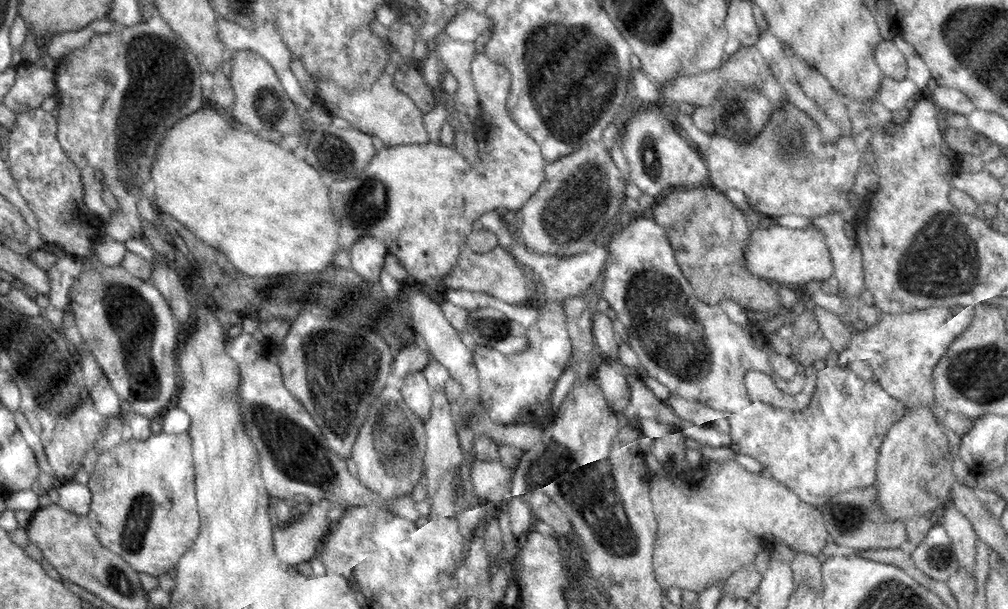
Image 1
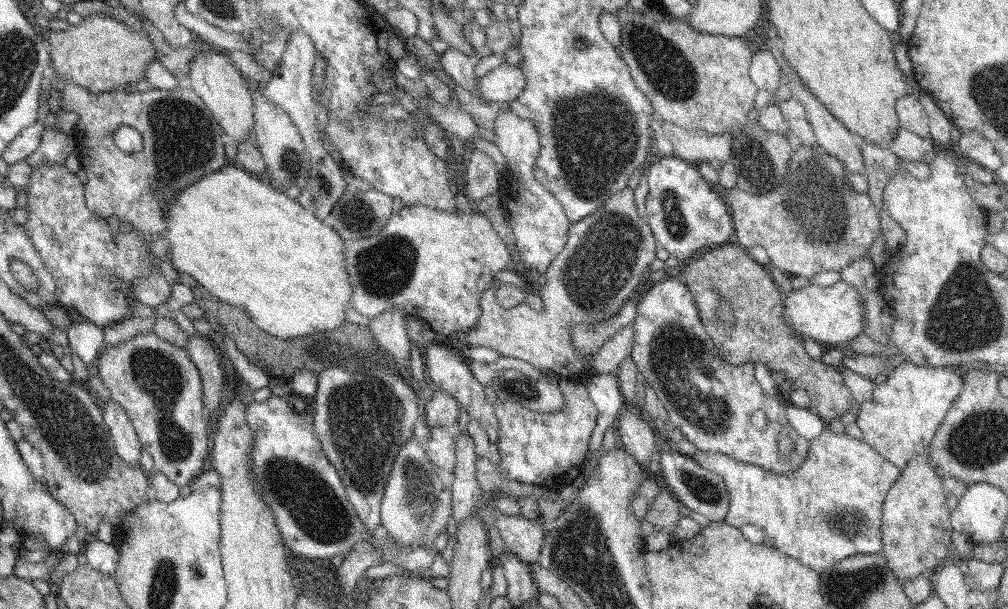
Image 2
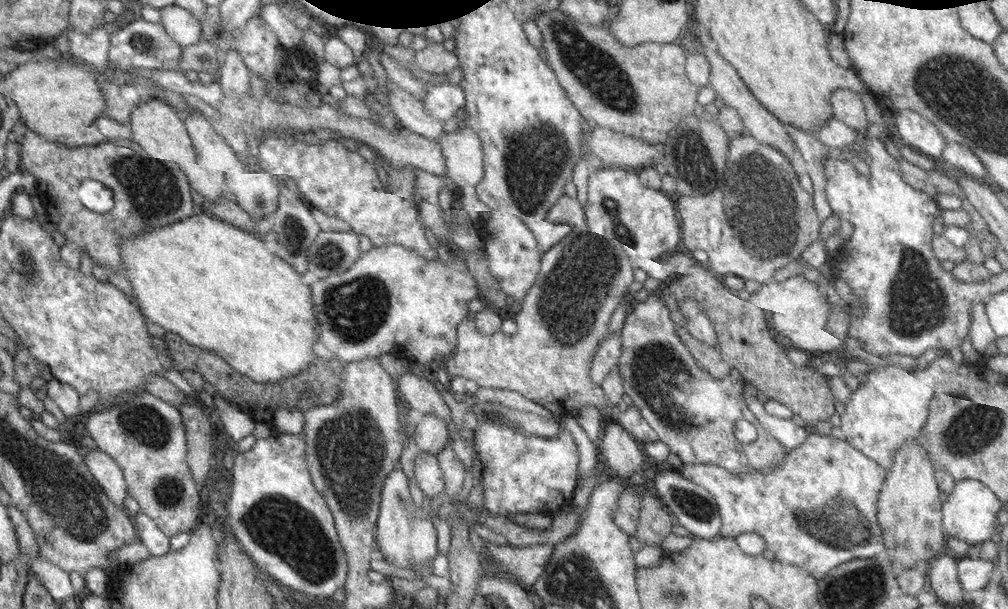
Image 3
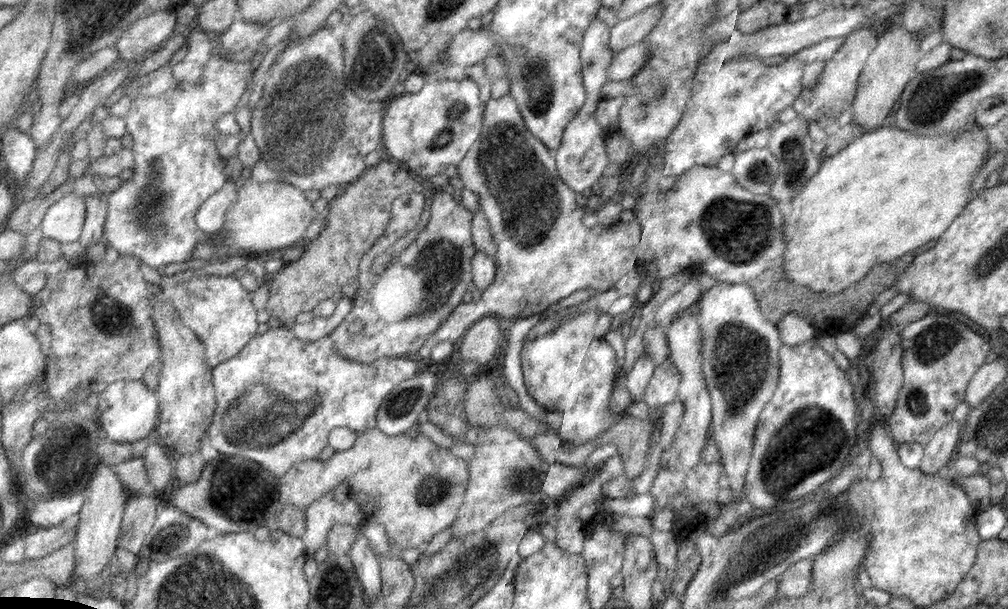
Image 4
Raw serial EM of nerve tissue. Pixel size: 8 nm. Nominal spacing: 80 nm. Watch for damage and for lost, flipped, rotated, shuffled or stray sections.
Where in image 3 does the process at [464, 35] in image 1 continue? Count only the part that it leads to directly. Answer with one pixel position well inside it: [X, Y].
[443, 100]

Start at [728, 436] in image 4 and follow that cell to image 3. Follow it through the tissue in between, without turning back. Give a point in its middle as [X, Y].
[353, 446]

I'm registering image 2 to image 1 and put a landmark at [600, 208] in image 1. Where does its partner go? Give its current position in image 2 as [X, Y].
[625, 266]

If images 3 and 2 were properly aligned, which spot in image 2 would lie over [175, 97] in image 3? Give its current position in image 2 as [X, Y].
[240, 57]

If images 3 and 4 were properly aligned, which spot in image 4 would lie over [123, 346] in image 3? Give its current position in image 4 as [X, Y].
[963, 260]

